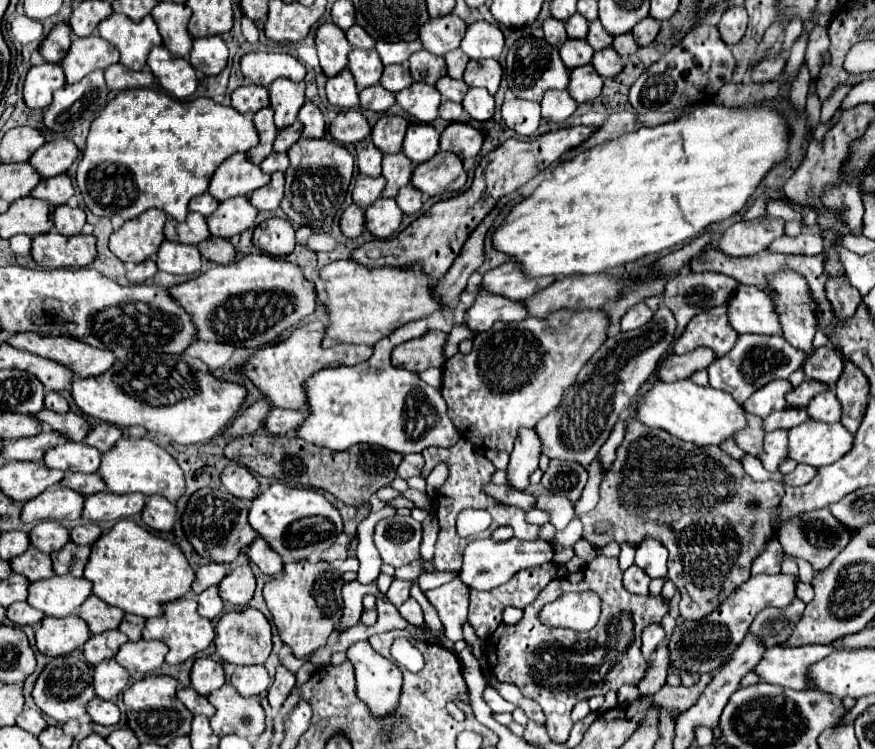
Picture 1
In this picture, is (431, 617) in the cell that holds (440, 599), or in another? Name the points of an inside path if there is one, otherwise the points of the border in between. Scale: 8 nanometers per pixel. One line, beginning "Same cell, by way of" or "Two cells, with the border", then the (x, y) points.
Two cells, with the border (424, 593), (430, 604), (438, 611), (438, 616), (440, 616), (440, 620), (444, 624), (444, 630), (446, 630), (446, 636), (455, 642)

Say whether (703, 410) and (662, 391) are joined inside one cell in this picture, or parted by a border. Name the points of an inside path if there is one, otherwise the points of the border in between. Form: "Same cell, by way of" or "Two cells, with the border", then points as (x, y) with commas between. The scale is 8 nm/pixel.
Same cell, by way of (683, 400)

